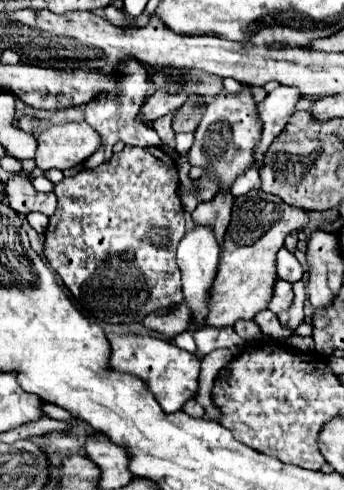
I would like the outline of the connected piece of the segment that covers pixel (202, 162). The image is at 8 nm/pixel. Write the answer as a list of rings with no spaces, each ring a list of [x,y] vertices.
[[[222,93],[214,97],[206,113],[196,129],[196,139],[190,149],[190,161],[192,165],[204,167],[206,175],[218,177],[222,191],[232,187],[236,177],[250,165],[254,165],[254,145],[260,141],[260,121],[256,119],[256,103],[250,93]]]

